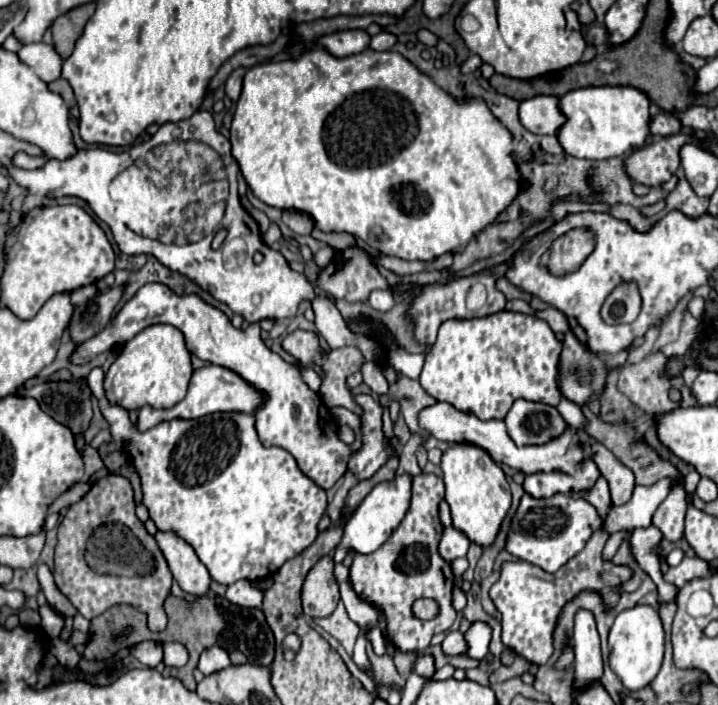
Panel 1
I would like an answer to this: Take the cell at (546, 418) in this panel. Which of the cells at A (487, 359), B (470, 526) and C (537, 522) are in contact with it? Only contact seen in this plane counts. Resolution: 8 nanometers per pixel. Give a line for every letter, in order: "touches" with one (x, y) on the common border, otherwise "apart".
A: touches (531, 401)
B: apart
C: apart

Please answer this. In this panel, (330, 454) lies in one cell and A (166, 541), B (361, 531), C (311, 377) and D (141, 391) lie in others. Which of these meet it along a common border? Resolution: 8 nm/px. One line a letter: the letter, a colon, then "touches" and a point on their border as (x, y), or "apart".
A: apart
B: apart
C: touches (303, 379)
D: touches (159, 323)

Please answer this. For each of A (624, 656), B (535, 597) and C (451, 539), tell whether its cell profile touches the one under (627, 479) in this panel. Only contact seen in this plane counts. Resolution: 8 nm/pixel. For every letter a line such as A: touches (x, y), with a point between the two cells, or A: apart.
A: apart
B: apart
C: apart

